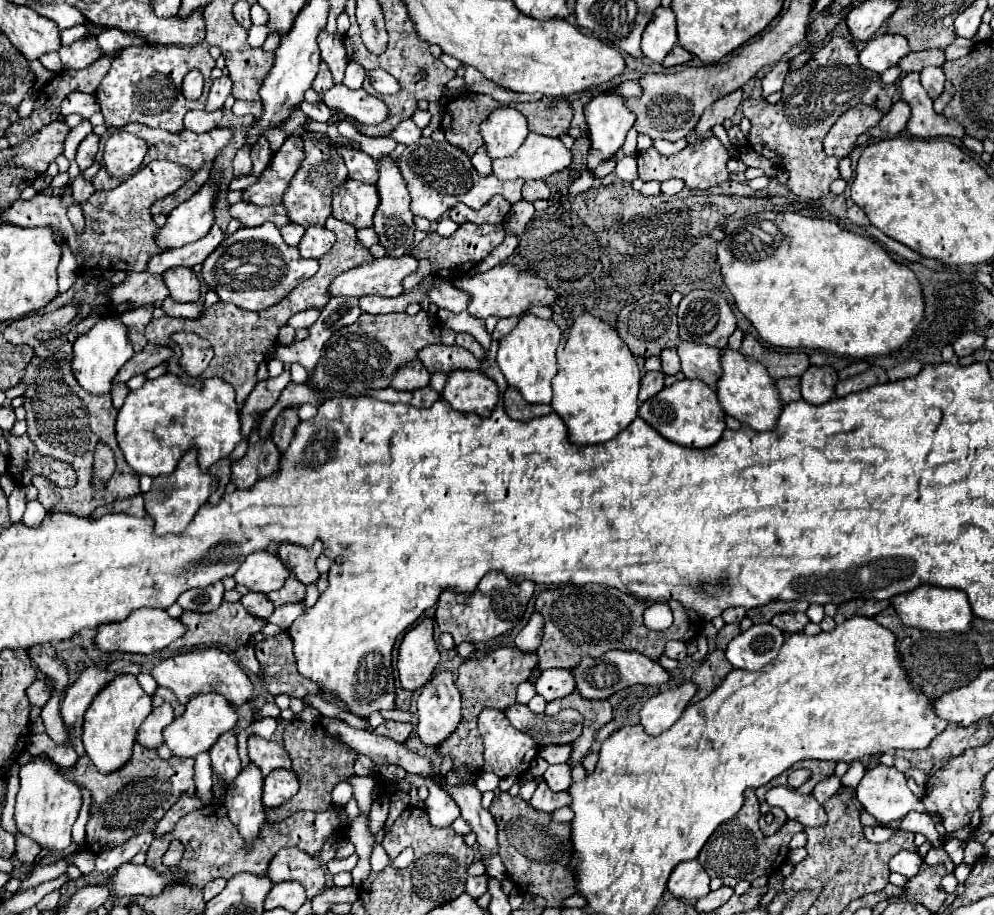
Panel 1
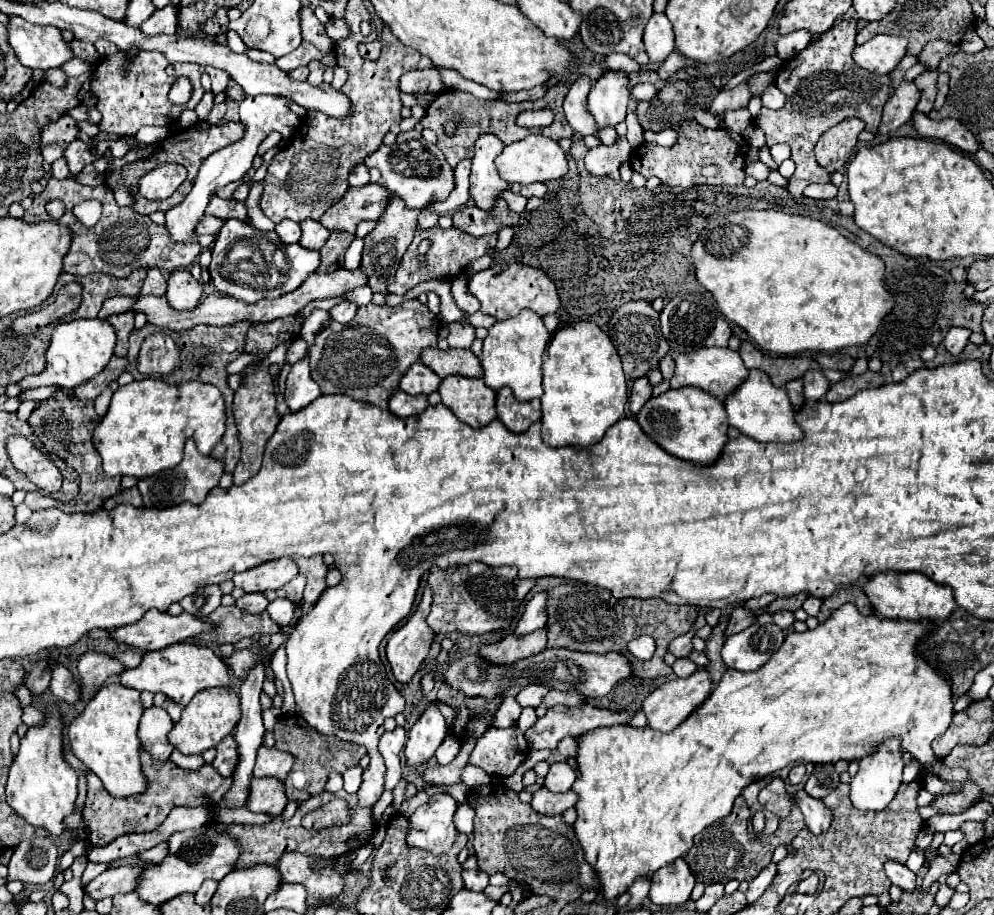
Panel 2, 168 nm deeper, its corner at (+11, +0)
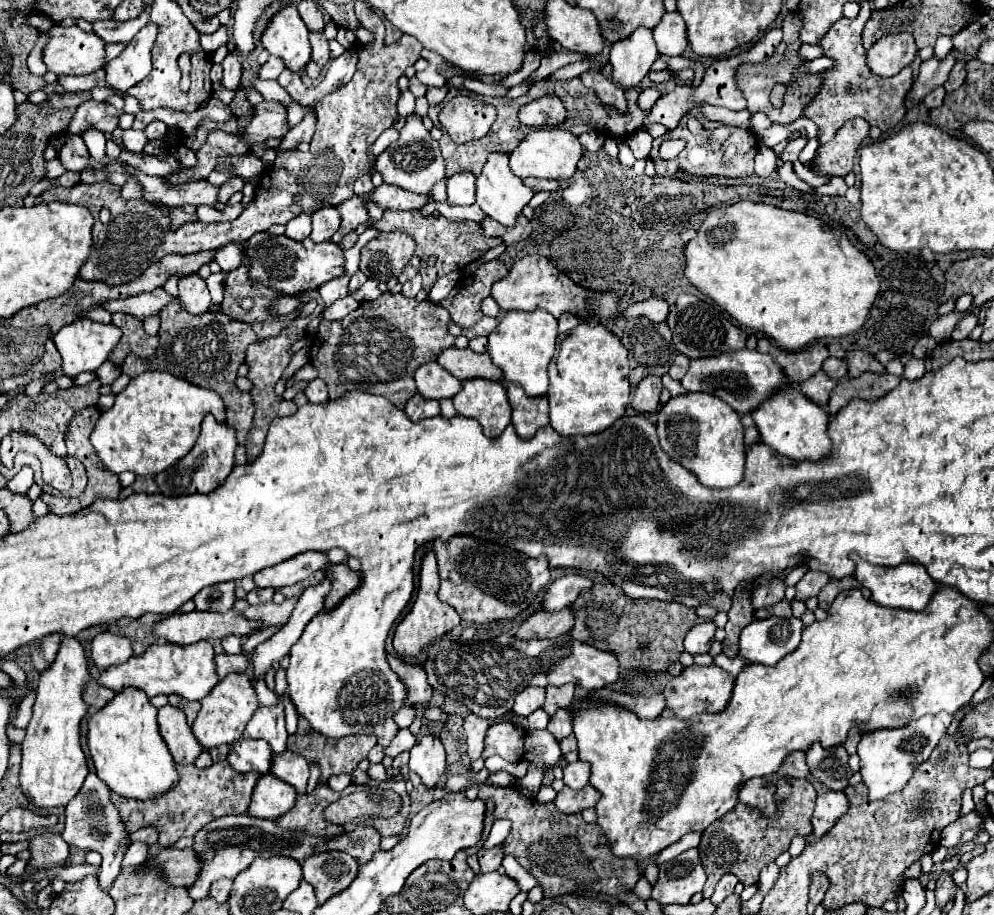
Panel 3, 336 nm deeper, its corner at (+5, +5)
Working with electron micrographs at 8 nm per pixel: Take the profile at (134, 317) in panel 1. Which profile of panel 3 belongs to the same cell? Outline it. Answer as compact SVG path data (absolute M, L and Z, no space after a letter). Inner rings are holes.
M113 314L113 324L117 328L121 328L121 332L123 332L117 348L109 354L109 360L115 366L121 366L125 356L131 352L143 359L153 358L157 344L159 344L159 338L147 336L141 320L137 320L135 316L127 316L127 314Z

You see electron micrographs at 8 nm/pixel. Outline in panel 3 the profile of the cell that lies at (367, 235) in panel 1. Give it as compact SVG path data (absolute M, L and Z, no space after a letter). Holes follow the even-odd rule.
M385 210L383 220L375 222L373 226L380 232L401 230L401 232L407 232L415 240L415 244L417 244L415 254L413 254L411 262L399 274L399 282L405 284L415 274L421 274L423 276L423 290L425 292L429 292L433 288L433 284L441 276L449 274L451 270L465 268L469 262L481 258L487 250L491 250L491 248L495 248L495 246L501 244L499 238L485 238L483 236L483 228L481 228L479 222L469 222L469 220L467 222L451 222L451 220L443 218L443 216L439 216L439 218L433 218L433 216L423 218L421 212L415 212L415 210L409 210L409 212L403 212L403 210ZM431 256L435 256L437 262L435 262L433 268L425 268L425 262Z

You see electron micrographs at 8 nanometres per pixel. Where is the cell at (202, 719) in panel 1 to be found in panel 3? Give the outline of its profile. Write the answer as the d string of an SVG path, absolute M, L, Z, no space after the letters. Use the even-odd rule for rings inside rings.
M247 674L225 676L209 692L209 696L201 700L201 704L203 706L199 710L199 716L193 722L193 732L195 732L195 738L203 744L205 750L211 750L211 748L221 746L221 744L233 744L235 740L239 740L247 722L251 720L253 712L259 708L257 692L253 688L251 678L247 678Z

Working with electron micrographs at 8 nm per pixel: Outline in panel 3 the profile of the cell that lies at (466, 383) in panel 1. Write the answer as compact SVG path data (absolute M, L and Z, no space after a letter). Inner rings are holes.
M483 378L463 382L463 392L453 396L453 404L461 416L475 418L481 424L483 434L489 438L499 438L511 422L507 390L501 382Z

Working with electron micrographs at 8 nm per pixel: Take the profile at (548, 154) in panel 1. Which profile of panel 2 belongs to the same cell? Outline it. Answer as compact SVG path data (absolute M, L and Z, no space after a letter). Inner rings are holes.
M527 135L523 141L515 141L507 145L501 151L501 155L495 159L495 165L501 179L505 179L507 183L521 183L521 185L559 179L567 173L567 159L565 159L563 149L559 147L557 141L545 135Z

